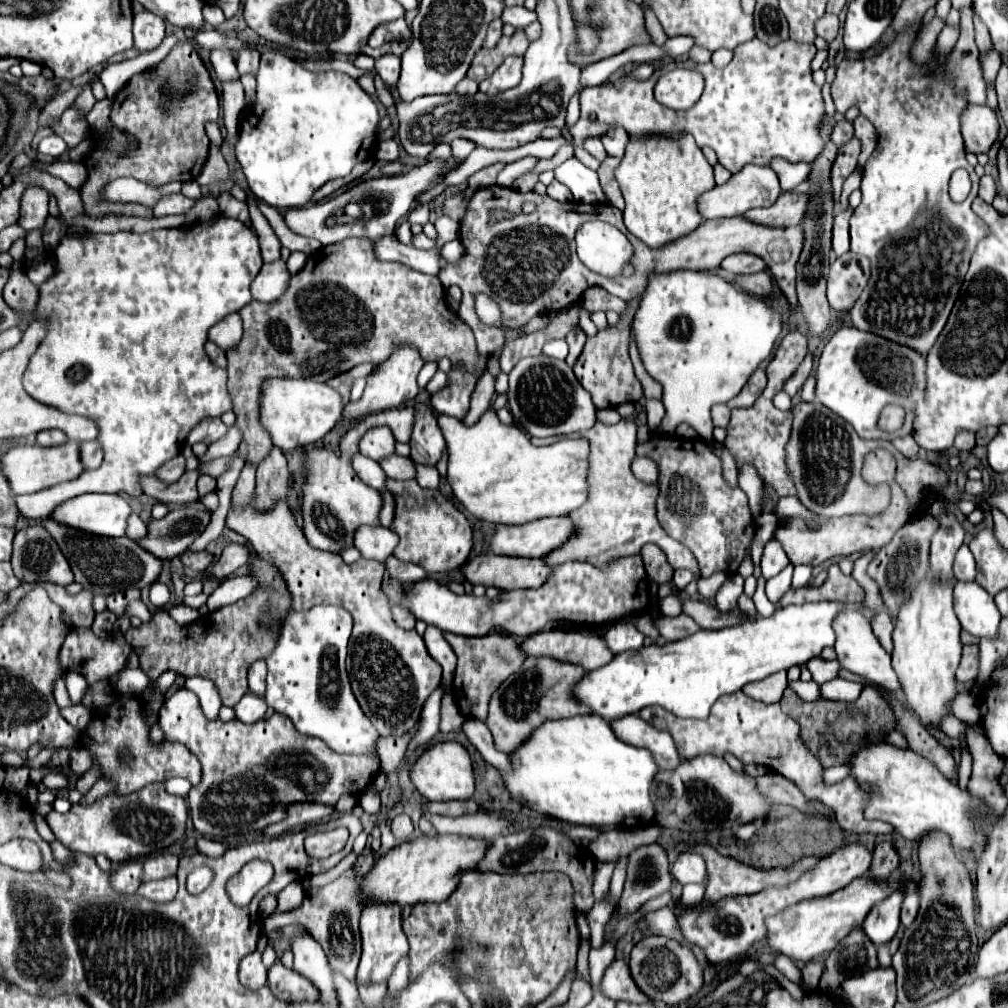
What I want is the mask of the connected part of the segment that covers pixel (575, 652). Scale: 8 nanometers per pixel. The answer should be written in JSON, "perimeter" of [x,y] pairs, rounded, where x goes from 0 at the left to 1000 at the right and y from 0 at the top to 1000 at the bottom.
{"perimeter":[[[536,626],[518,636],[518,646],[524,650],[544,650],[554,656],[567,656],[581,666],[603,660],[609,648],[603,644],[601,634],[593,628],[569,628],[569,626]]]}

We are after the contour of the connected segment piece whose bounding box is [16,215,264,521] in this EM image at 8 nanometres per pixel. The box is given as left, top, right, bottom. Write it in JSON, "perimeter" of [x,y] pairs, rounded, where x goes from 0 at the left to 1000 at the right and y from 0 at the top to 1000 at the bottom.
{"perimeter":[[[214,213],[208,219],[196,221],[196,223],[185,223],[185,225],[175,225],[175,227],[157,227],[157,229],[149,229],[149,231],[111,231],[111,233],[103,233],[103,231],[95,231],[93,235],[83,235],[83,237],[69,237],[67,233],[60,239],[60,243],[52,250],[52,255],[58,259],[58,271],[52,275],[50,281],[44,281],[40,285],[40,299],[38,299],[38,314],[50,314],[50,322],[48,322],[48,332],[46,336],[38,342],[36,350],[32,352],[28,366],[24,370],[24,386],[26,390],[30,390],[30,394],[34,394],[36,398],[56,404],[58,408],[63,410],[75,410],[75,412],[85,412],[89,416],[93,416],[99,424],[99,432],[97,438],[105,449],[103,459],[92,469],[92,472],[86,472],[86,468],[81,469],[77,475],[56,481],[54,485],[44,485],[26,493],[16,493],[16,501],[18,507],[28,513],[28,515],[44,515],[48,513],[58,501],[62,501],[63,497],[83,491],[83,489],[131,489],[131,493],[141,491],[141,481],[139,481],[139,473],[153,473],[155,467],[169,457],[171,453],[175,453],[188,430],[188,426],[200,416],[200,414],[218,414],[220,410],[224,410],[226,406],[230,406],[230,398],[228,392],[224,388],[224,366],[214,366],[208,356],[202,350],[202,340],[204,340],[204,332],[206,326],[210,322],[214,322],[216,318],[220,318],[224,313],[240,307],[242,303],[246,303],[250,299],[250,291],[248,291],[248,281],[252,279],[252,275],[256,273],[258,265],[260,265],[260,255],[258,255],[258,245],[256,245],[256,233],[252,231],[250,225],[238,221],[236,217],[228,217],[228,215],[220,215]]]}

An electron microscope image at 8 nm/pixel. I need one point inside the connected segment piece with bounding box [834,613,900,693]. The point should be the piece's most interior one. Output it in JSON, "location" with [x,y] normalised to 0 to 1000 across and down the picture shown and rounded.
{"location":[851,645]}

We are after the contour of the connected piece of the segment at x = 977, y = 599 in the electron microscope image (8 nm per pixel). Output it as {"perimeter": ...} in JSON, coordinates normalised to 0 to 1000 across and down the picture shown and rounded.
{"perimeter":[[[952,578],[946,582],[946,606],[956,626],[966,632],[986,634],[994,610],[986,600],[986,592],[970,578]]]}

